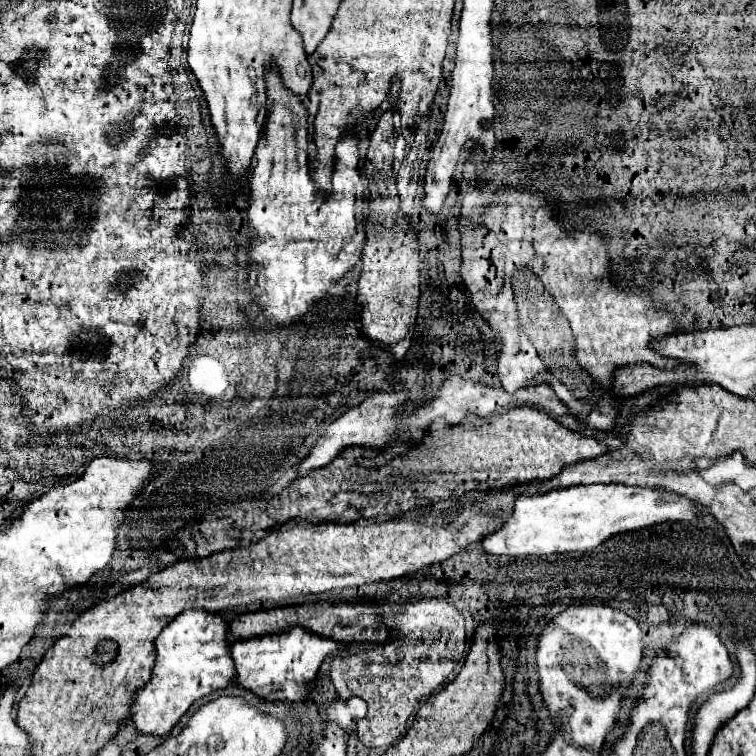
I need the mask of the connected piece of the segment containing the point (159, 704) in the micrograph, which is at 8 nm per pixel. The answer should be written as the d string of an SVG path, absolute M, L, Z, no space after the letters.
M191 608L181 612L155 640L157 658L149 684L137 692L133 716L129 718L139 732L165 736L181 720L183 714L203 696L229 686L237 672L231 658L231 626L229 618L219 612Z

